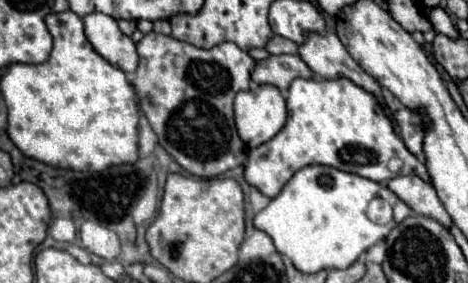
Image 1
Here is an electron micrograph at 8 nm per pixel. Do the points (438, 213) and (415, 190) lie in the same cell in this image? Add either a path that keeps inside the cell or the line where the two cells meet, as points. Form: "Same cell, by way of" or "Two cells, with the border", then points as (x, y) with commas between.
Same cell, by way of (420, 206)

